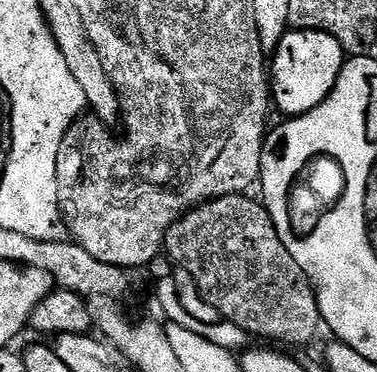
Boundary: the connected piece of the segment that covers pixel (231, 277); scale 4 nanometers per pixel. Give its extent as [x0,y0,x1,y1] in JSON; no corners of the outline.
[164,193,322,346]

